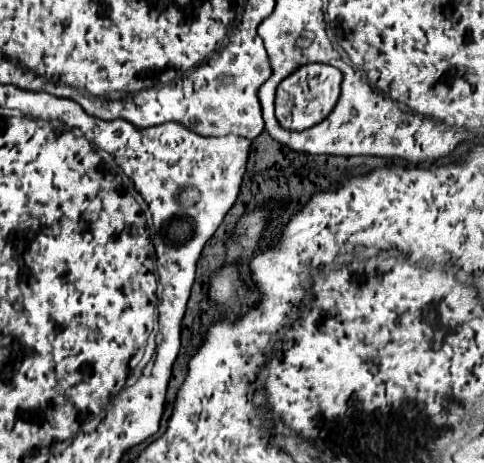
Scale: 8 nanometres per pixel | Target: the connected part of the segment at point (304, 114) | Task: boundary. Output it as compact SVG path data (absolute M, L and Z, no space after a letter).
M314 63L296 69L290 77L286 77L278 85L276 115L280 115L280 125L290 131L304 131L326 119L338 101L340 83L342 83L342 73L330 65Z

